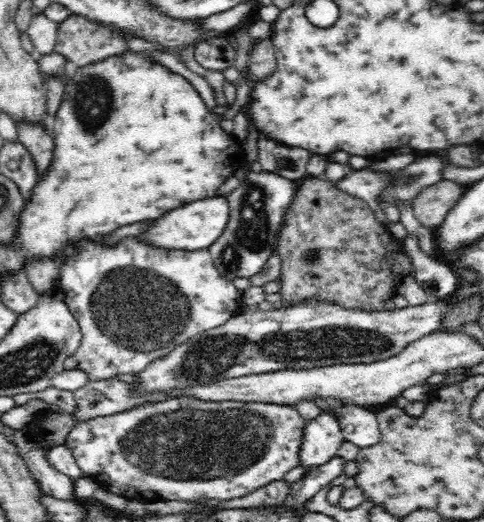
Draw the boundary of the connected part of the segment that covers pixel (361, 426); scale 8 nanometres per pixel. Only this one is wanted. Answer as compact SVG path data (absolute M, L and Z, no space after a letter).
M316 398L314 402L322 411L338 419L344 440L354 443L361 449L378 444L378 441L381 439L381 431L379 428L376 411L369 411L367 407L361 407L358 405L342 404L341 402L336 402L336 400L327 401Z

